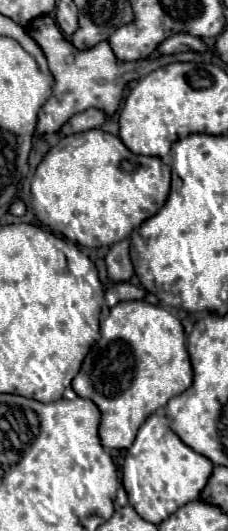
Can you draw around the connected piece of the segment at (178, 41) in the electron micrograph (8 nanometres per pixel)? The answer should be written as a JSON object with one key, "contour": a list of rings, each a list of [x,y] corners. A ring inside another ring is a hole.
{"contour":[[[173,34],[169,36],[165,42],[159,44],[157,52],[161,56],[169,56],[169,54],[177,54],[177,52],[185,52],[185,50],[197,50],[197,52],[203,52],[207,50],[203,40],[197,38],[197,36],[189,36],[189,34]]]}

